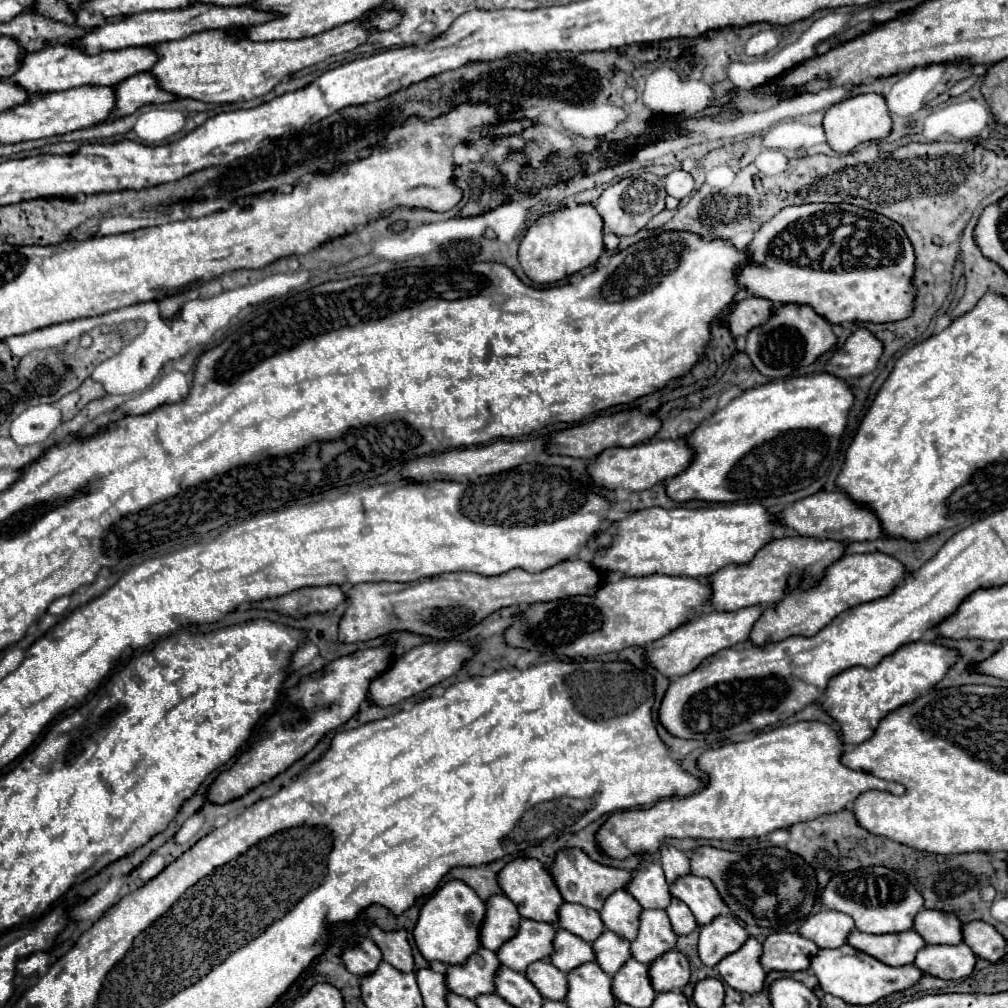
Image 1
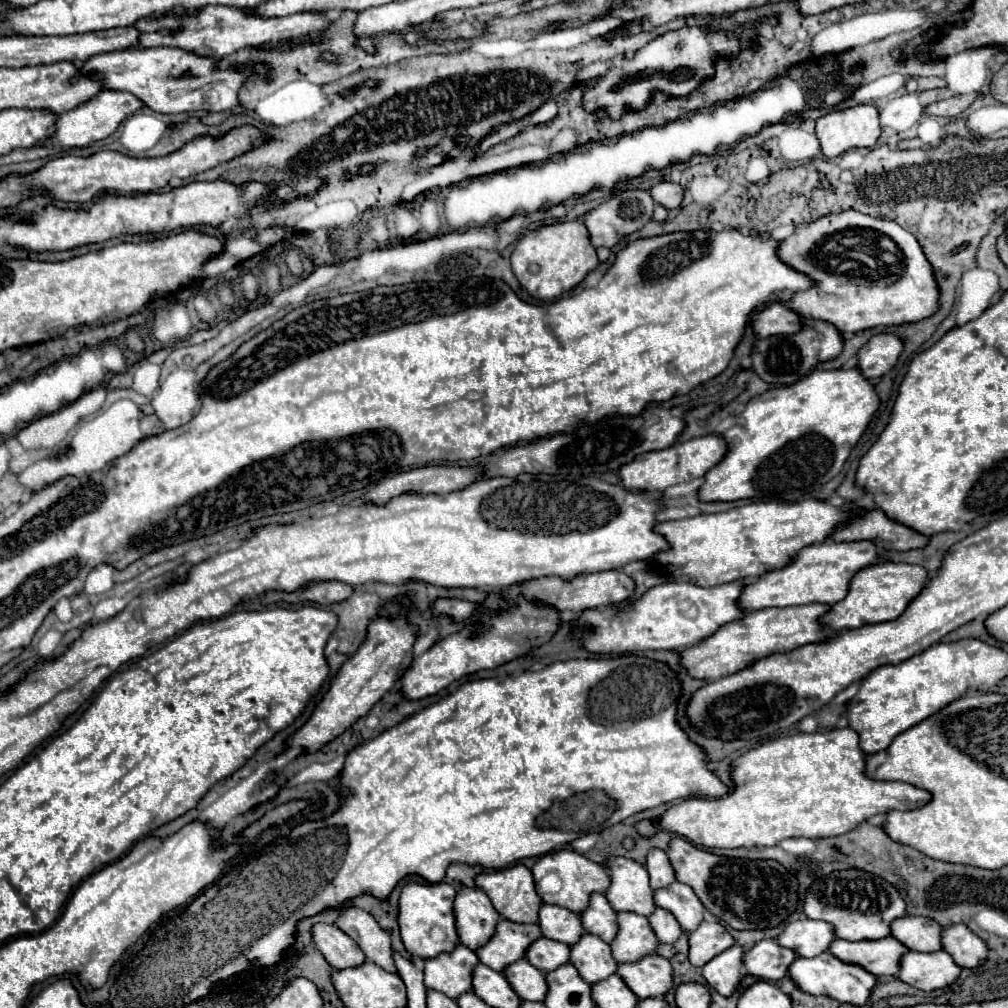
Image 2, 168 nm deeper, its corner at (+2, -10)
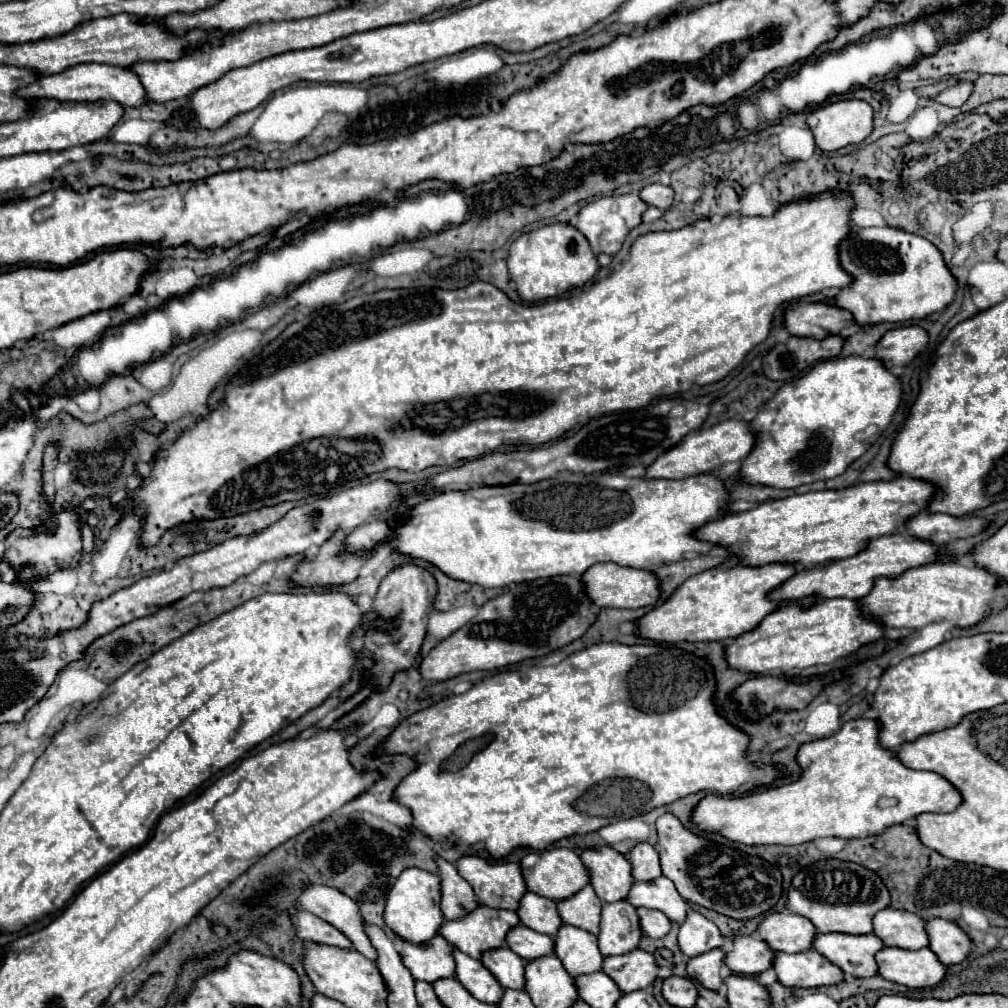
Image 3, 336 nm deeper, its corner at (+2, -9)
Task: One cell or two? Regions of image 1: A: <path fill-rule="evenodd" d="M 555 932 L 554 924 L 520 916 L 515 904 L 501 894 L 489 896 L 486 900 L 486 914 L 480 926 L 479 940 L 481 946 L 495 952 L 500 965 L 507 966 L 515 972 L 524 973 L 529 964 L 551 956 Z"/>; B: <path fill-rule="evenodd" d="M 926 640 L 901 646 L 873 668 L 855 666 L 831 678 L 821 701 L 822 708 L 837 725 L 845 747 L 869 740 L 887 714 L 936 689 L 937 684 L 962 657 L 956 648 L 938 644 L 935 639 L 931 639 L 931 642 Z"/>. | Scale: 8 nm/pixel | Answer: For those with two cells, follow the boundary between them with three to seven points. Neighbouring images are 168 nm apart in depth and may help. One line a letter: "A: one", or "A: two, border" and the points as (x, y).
A: two, border (521, 916), (514, 934), (494, 951)
B: one

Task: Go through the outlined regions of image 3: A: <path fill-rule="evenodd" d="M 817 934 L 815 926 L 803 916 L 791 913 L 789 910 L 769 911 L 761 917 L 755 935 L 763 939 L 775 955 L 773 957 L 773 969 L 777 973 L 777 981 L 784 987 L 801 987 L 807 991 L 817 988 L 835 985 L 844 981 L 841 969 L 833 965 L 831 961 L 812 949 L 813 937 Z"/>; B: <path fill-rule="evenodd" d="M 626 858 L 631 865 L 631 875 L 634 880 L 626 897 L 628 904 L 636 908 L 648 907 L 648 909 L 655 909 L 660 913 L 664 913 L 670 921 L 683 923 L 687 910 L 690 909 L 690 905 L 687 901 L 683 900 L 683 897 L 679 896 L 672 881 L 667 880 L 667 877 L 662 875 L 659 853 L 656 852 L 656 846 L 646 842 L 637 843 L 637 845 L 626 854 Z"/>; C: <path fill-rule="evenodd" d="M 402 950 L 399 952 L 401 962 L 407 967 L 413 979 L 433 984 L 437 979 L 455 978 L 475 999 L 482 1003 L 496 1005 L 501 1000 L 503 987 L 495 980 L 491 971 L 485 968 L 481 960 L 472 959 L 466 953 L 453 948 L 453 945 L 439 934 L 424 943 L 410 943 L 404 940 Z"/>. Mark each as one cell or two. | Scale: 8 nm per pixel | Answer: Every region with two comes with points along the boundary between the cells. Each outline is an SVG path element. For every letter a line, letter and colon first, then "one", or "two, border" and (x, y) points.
A: two, border (811, 948), (809, 947), (800, 952), (780, 950), (775, 952)
B: two, border (661, 875), (651, 880), (634, 881)
C: two, border (453, 948), (454, 963), (454, 977)

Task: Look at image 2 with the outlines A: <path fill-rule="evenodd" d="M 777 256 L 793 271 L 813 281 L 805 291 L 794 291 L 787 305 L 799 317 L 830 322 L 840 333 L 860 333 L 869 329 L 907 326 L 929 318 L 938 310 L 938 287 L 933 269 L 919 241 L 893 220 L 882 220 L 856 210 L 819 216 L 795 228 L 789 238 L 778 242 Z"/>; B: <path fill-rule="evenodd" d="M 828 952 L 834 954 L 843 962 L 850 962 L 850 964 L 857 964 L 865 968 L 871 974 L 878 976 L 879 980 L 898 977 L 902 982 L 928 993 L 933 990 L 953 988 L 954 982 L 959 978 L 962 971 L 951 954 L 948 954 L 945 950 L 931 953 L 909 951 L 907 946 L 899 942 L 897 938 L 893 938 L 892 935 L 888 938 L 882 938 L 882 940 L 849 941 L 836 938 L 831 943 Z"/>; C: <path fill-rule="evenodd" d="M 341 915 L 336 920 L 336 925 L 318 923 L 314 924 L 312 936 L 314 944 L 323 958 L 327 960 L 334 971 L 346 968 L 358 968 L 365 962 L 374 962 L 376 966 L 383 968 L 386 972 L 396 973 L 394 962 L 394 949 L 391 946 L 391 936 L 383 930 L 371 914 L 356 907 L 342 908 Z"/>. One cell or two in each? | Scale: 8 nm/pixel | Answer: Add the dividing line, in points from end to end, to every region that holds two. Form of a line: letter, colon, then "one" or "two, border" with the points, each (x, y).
A: one
B: two, border (909, 951), (900, 960), (898, 976)
C: two, border (335, 925), (357, 944), (368, 960)

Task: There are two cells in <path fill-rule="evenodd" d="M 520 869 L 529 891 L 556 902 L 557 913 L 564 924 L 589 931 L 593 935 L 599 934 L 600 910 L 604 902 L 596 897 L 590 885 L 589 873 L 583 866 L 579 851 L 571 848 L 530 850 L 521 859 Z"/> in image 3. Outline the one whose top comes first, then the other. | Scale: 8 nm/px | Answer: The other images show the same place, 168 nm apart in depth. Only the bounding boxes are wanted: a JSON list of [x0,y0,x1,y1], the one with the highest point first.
[[520,848,590,902],[556,884,604,935]]

